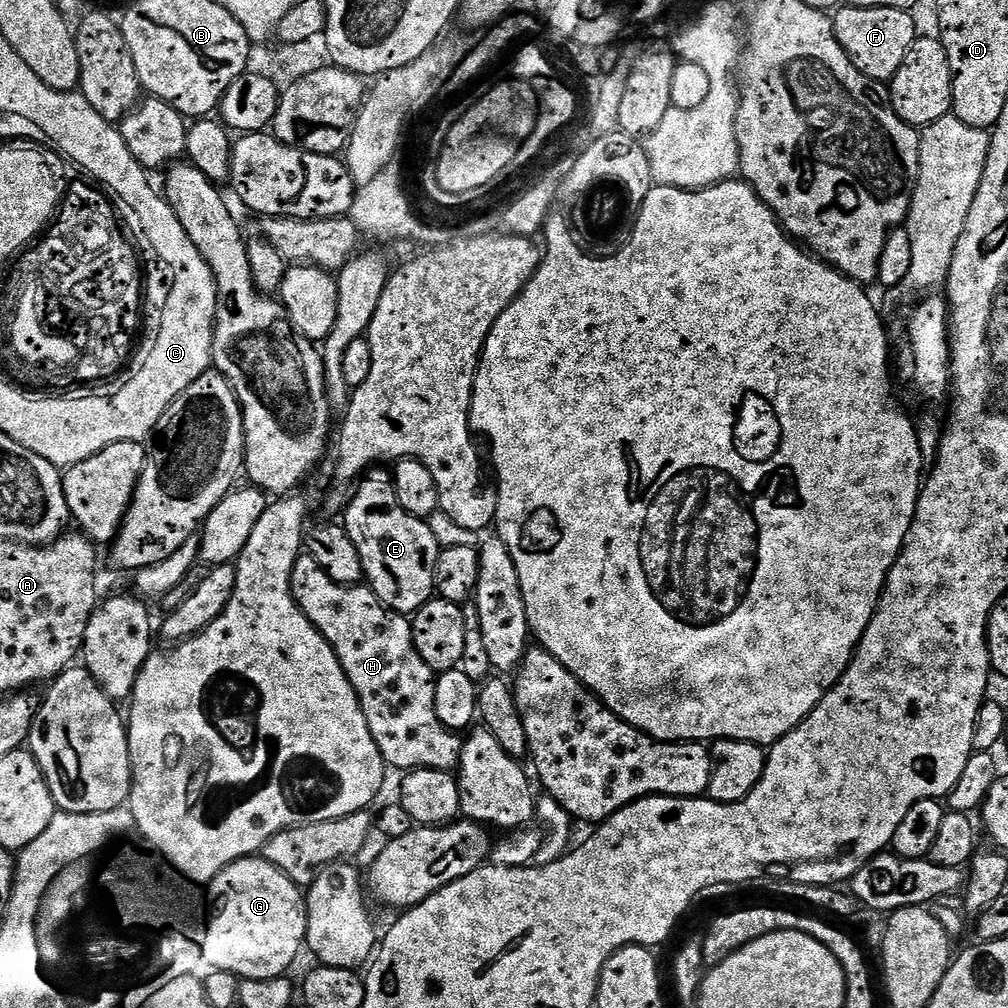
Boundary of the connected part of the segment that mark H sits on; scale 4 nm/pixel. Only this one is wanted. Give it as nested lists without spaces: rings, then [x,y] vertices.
[[[301,554],[296,559],[292,596],[336,652],[360,699],[362,714],[366,714],[370,734],[385,765],[403,770],[455,769],[460,763],[462,740],[438,718],[434,706],[437,673],[414,646],[411,619],[388,609],[371,587],[334,582],[311,554]]]

